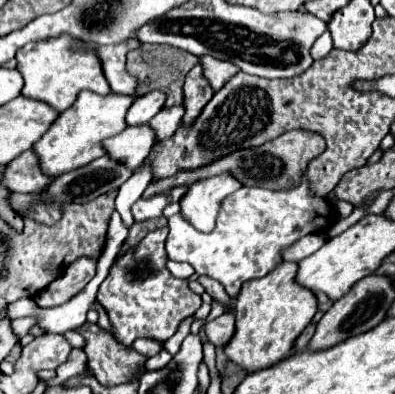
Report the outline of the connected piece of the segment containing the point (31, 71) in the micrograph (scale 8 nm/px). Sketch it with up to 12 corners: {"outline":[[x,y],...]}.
{"outline":[[72,37],[24,45],[22,95],[66,111],[84,89],[110,93],[96,55]]}

